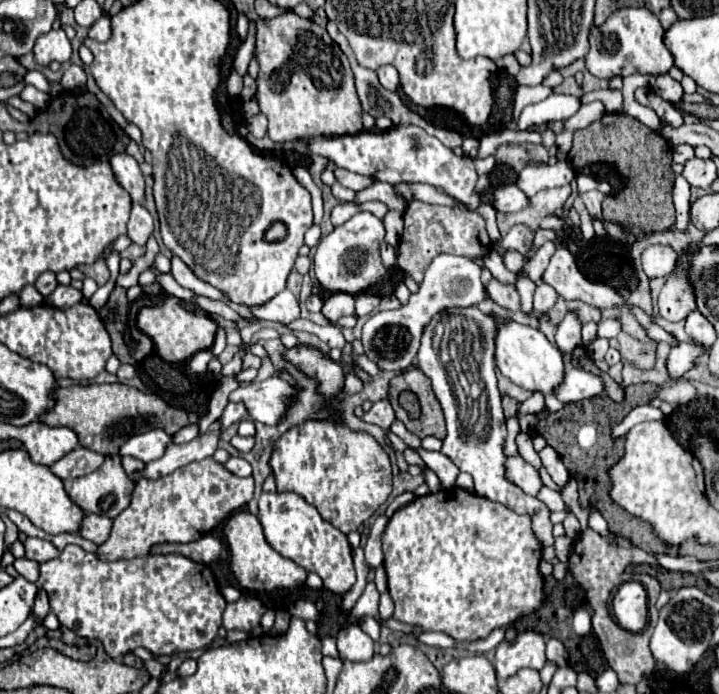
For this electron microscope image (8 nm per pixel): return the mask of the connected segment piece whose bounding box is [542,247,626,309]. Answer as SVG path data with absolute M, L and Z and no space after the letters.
M558 247L550 257L546 271L542 273L542 281L558 291L562 287L562 297L568 301L584 301L598 309L618 307L626 302L612 287L598 285L588 281L576 265L574 255L566 247Z

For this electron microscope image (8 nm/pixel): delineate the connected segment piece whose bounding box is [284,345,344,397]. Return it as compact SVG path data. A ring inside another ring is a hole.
M292 347L284 355L292 361L300 371L320 381L320 391L328 397L338 397L344 385L344 375L338 363L324 357L324 353L316 347Z

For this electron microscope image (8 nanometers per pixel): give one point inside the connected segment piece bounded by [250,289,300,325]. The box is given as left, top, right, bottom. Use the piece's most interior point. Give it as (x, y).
(282, 308)

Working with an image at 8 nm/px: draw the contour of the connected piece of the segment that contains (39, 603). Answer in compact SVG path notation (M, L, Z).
M40 589L40 591L38 591L36 601L34 601L34 605L32 605L32 613L36 615L36 623L38 623L38 625L40 625L40 623L46 619L46 615L50 613L48 595L46 595L46 591L44 591L44 589Z

